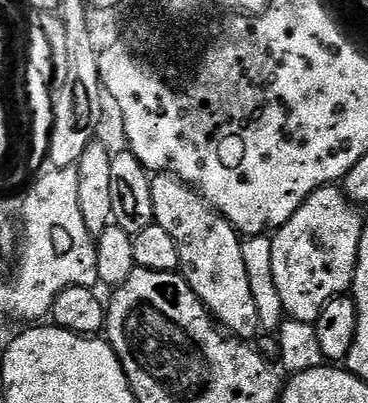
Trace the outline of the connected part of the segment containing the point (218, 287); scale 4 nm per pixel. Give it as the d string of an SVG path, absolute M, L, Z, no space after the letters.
M156 174L152 178L152 195L154 196L154 223L161 226L174 239L178 247L180 269L178 273L190 284L194 296L202 300L209 314L229 335L241 340L252 340L261 333L258 320L258 308L254 304L254 295L250 293L250 280L246 276L246 263L242 260L241 235L210 205L193 187L187 186L173 174Z

